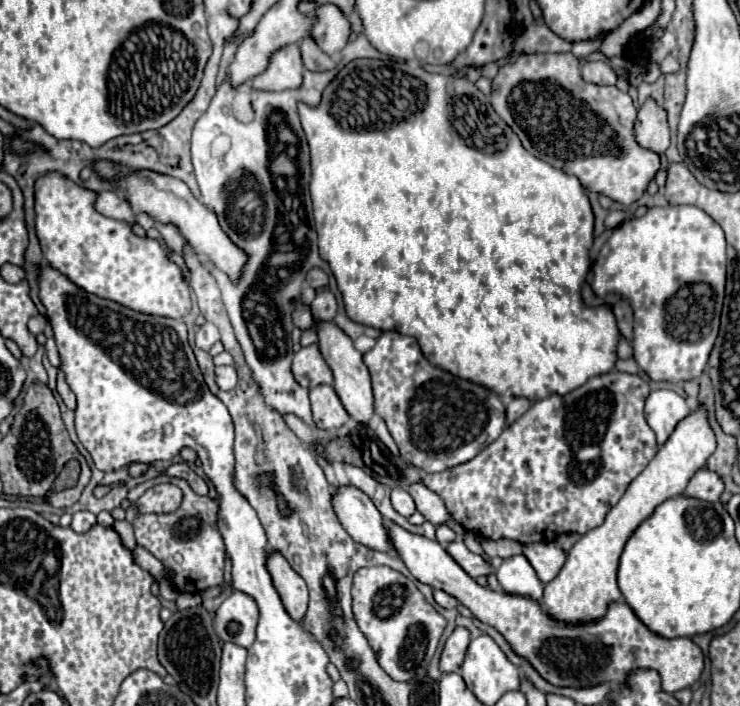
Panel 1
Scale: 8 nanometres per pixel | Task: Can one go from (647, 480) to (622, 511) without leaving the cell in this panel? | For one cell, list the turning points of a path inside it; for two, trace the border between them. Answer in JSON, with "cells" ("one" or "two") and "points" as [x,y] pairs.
{"cells":"one","points":[[638,497]]}

